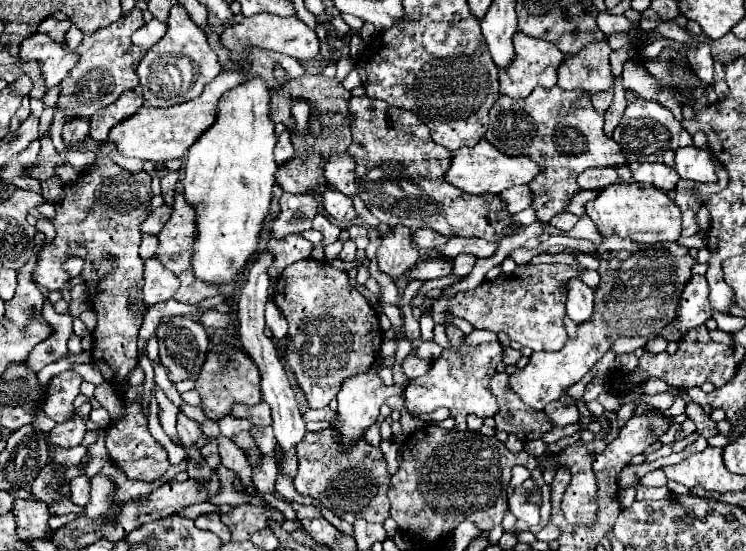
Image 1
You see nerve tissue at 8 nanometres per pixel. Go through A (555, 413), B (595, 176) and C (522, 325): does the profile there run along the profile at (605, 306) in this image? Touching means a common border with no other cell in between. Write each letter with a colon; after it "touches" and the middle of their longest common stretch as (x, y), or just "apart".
A: touches (550, 402)
B: apart
C: touches (552, 350)

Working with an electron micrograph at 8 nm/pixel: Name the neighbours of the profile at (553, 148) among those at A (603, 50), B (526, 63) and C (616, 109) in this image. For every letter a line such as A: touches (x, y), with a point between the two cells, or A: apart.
A: touches (573, 89)
B: touches (529, 94)
C: touches (603, 128)

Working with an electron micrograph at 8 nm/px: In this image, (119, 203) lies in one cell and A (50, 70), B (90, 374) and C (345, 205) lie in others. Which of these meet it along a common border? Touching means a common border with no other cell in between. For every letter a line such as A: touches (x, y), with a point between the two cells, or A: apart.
A: apart
B: touches (100, 371)
C: apart

